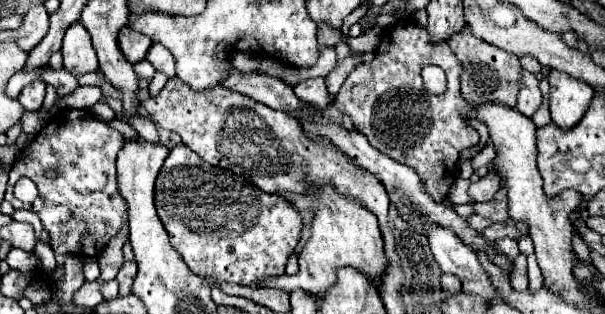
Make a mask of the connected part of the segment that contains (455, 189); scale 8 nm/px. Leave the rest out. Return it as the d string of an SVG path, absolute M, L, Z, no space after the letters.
M457 180L453 186L451 186L451 192L449 192L449 202L451 204L471 204L473 200L471 200L471 196L467 194L467 188L469 188L469 184L471 184L471 180Z

